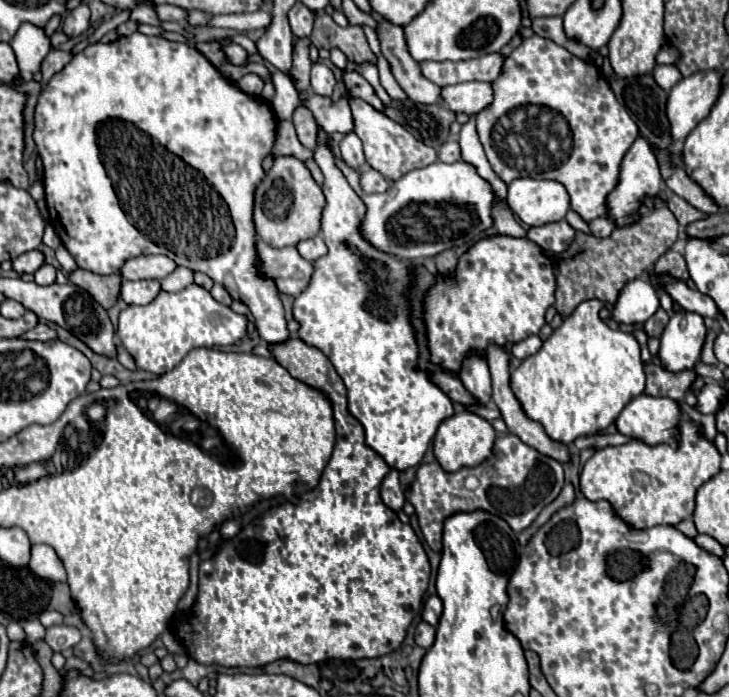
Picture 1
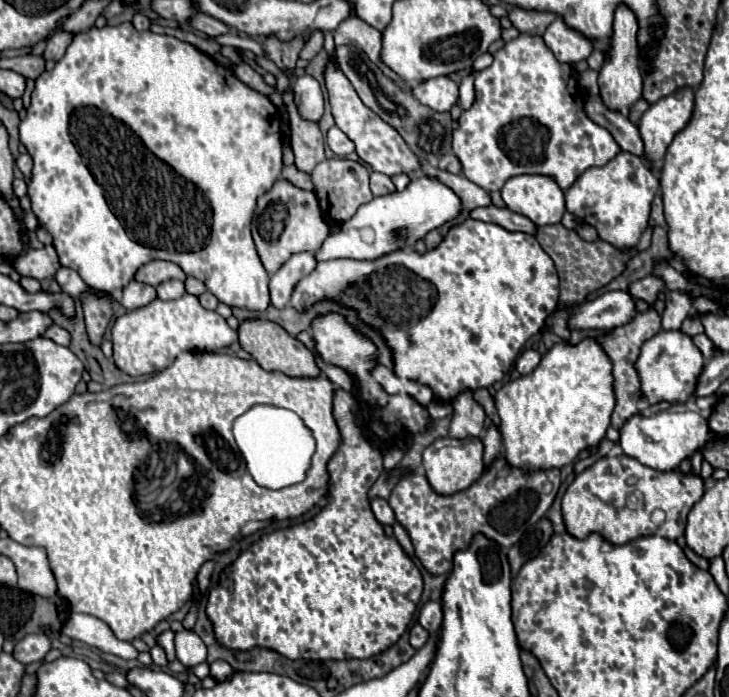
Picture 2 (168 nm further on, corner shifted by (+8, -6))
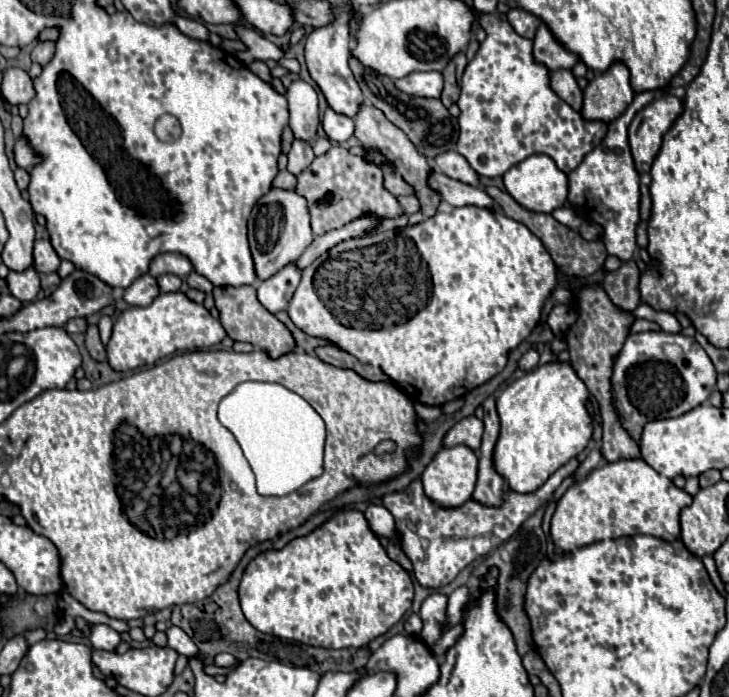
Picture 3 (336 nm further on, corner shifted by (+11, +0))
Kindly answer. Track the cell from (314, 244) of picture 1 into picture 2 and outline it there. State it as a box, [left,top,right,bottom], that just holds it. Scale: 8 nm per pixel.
[269,253,317,309]

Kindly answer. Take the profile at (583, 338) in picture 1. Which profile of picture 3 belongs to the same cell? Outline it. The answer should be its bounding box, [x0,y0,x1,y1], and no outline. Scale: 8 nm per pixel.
[494,361,594,493]

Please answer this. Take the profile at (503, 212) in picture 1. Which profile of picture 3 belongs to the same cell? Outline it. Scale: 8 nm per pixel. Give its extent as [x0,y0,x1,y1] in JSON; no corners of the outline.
[354,105,442,217]

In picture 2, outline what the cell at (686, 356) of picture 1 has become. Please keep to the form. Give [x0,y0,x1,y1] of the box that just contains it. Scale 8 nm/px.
[635,331,705,405]

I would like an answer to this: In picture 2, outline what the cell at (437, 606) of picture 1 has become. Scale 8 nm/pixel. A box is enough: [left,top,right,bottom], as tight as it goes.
[419,601,443,635]

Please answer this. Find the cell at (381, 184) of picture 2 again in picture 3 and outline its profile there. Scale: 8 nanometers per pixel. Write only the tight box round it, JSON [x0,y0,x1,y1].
[384,173,412,197]

